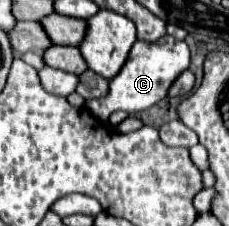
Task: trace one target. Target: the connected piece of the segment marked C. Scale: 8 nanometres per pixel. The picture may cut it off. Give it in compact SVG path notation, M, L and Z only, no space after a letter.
M162 36L156 42L136 42L130 50L130 56L120 70L118 76L110 80L110 92L106 98L100 100L86 100L86 108L102 122L108 122L110 112L124 110L124 112L142 112L156 102L168 96L172 82L190 66L190 48L184 40L174 40L170 36Z

